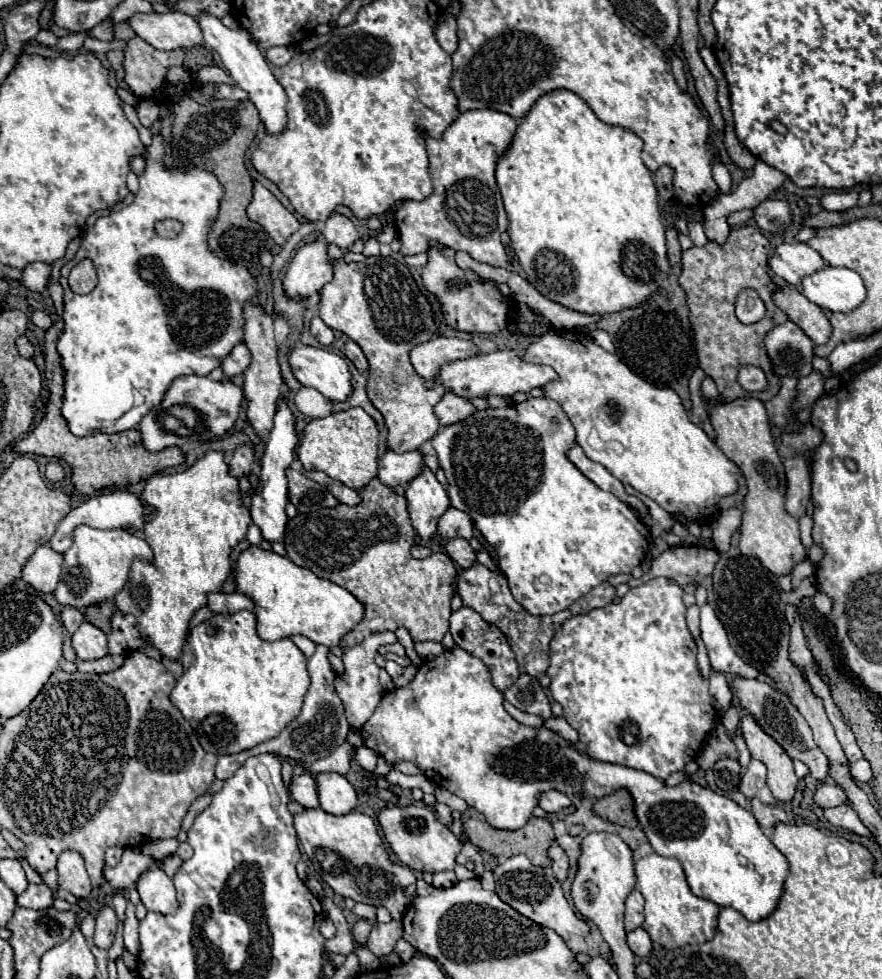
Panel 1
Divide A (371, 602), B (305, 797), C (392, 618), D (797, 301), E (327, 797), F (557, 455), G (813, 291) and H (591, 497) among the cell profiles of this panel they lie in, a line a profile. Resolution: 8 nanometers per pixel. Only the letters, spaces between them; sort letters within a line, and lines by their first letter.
A C
B
D
E
F H
G

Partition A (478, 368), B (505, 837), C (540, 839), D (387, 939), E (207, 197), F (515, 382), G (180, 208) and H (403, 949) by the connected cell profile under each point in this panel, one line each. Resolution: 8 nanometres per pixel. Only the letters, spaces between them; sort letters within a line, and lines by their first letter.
A F
B C
D
E G
H

